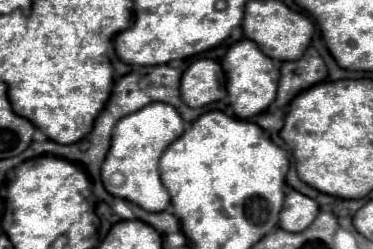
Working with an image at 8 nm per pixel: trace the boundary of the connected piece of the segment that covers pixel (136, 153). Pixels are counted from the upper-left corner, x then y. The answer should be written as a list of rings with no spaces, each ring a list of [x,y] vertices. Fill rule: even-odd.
[[[151,103],[143,109],[123,117],[113,129],[111,149],[101,167],[101,181],[113,197],[121,197],[129,203],[139,205],[145,211],[165,211],[171,203],[171,197],[165,185],[159,179],[159,157],[163,151],[185,131],[185,123],[179,117],[177,109],[163,103]],[[115,175],[119,179],[115,181]]]

